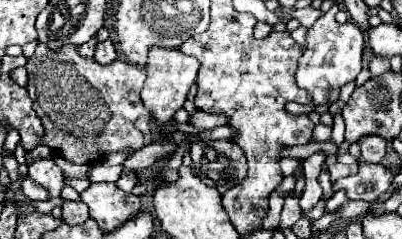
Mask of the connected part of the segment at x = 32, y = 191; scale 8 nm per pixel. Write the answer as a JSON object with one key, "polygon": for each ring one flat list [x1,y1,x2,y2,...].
{"polygon":[[29,176,23,178,23,182,21,182,21,190,23,190,23,194,25,194,27,198,31,198,31,200,47,200,47,192,45,192,45,188,41,188,41,186,35,184,33,180,29,180]]}

